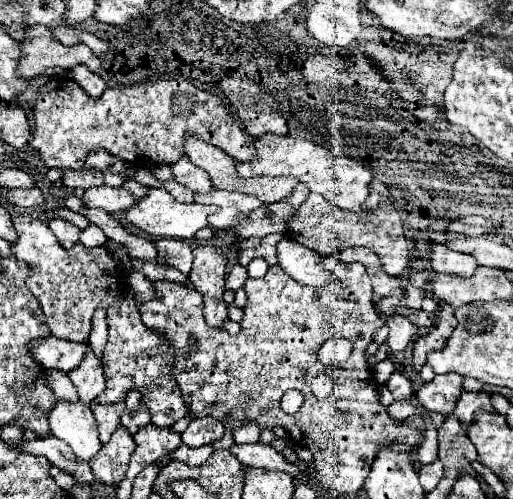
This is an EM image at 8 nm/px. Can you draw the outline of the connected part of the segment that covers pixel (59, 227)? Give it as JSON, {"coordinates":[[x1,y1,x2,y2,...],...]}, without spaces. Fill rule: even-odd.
{"coordinates":[[52,219,48,223,48,227,54,231,54,235,58,237,60,245,64,249,70,249,72,245,78,243,78,237,80,237,80,229,76,225,72,225,70,221,64,221,64,219]]}

